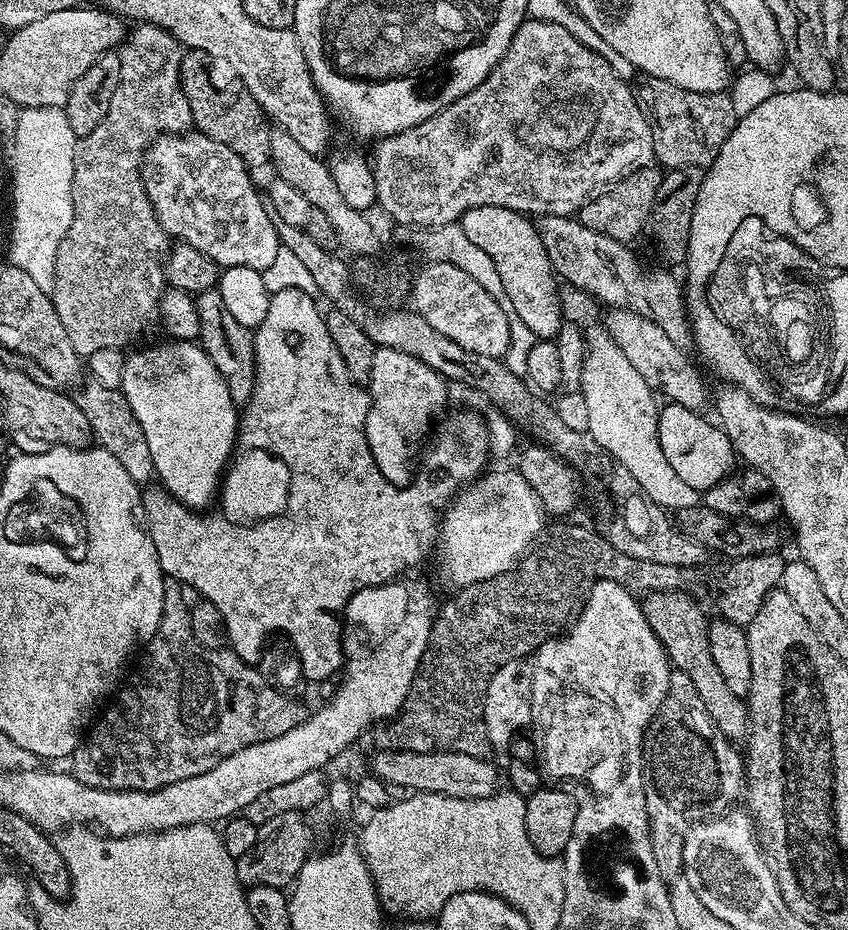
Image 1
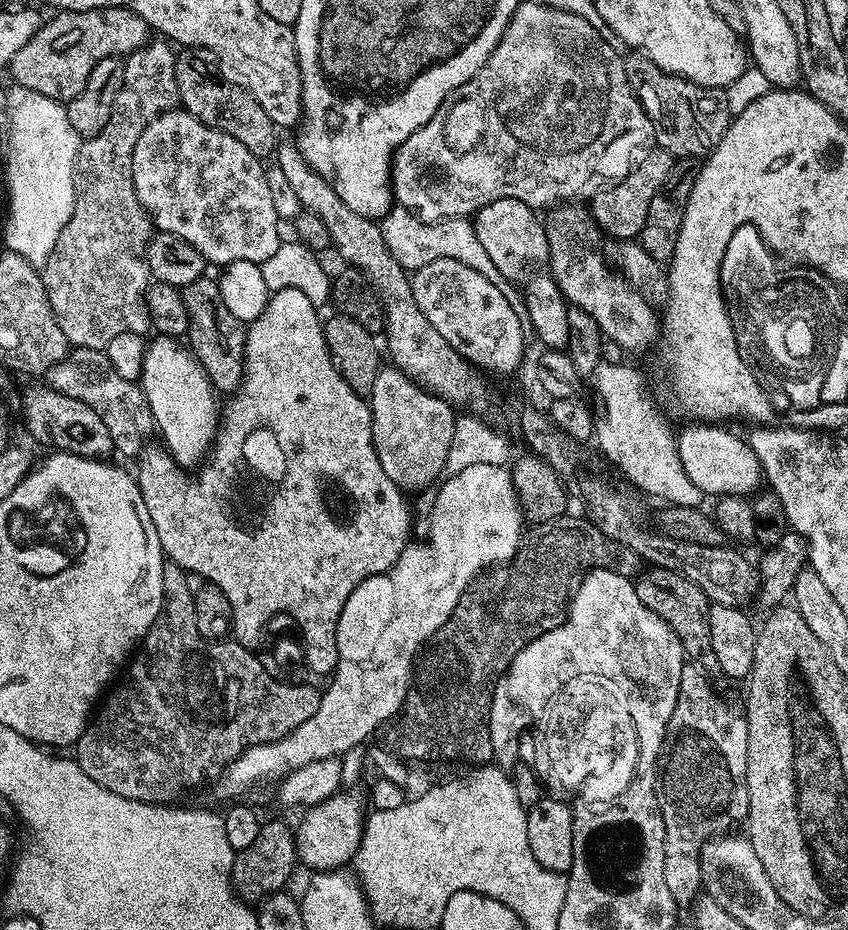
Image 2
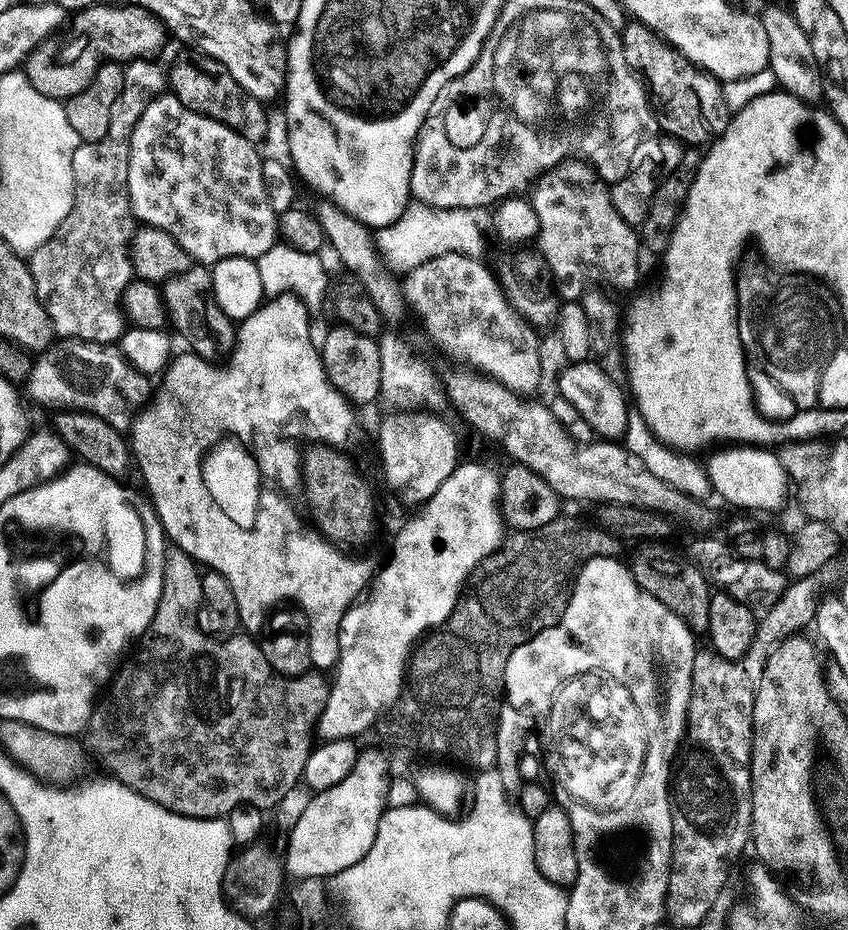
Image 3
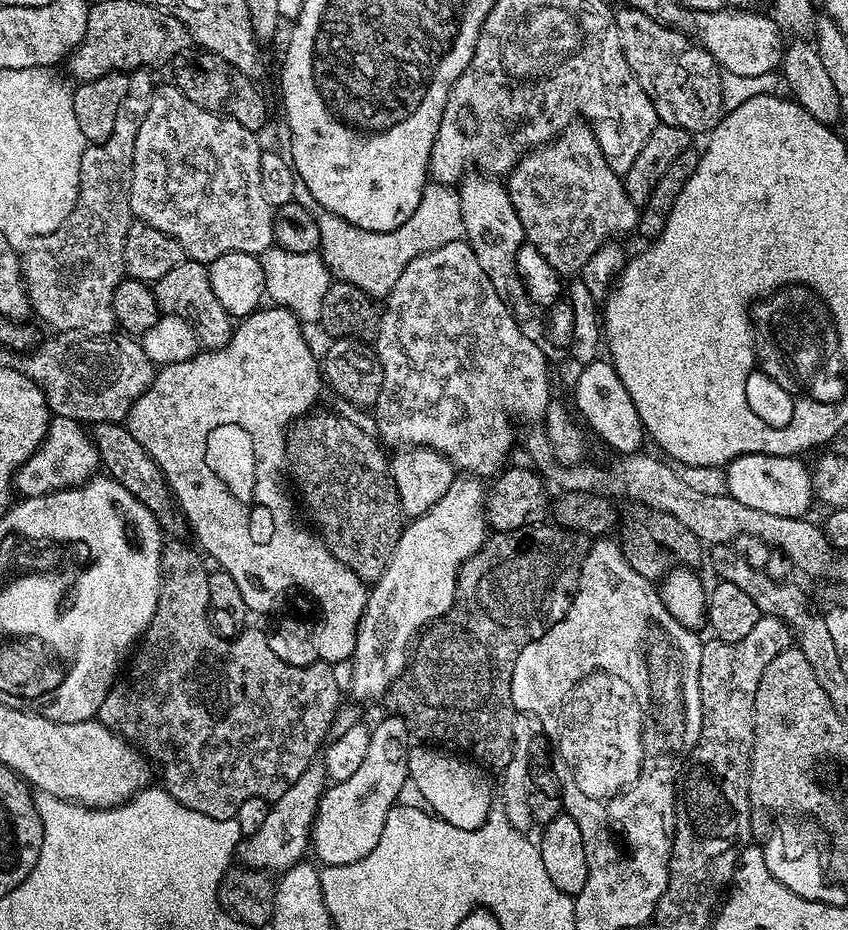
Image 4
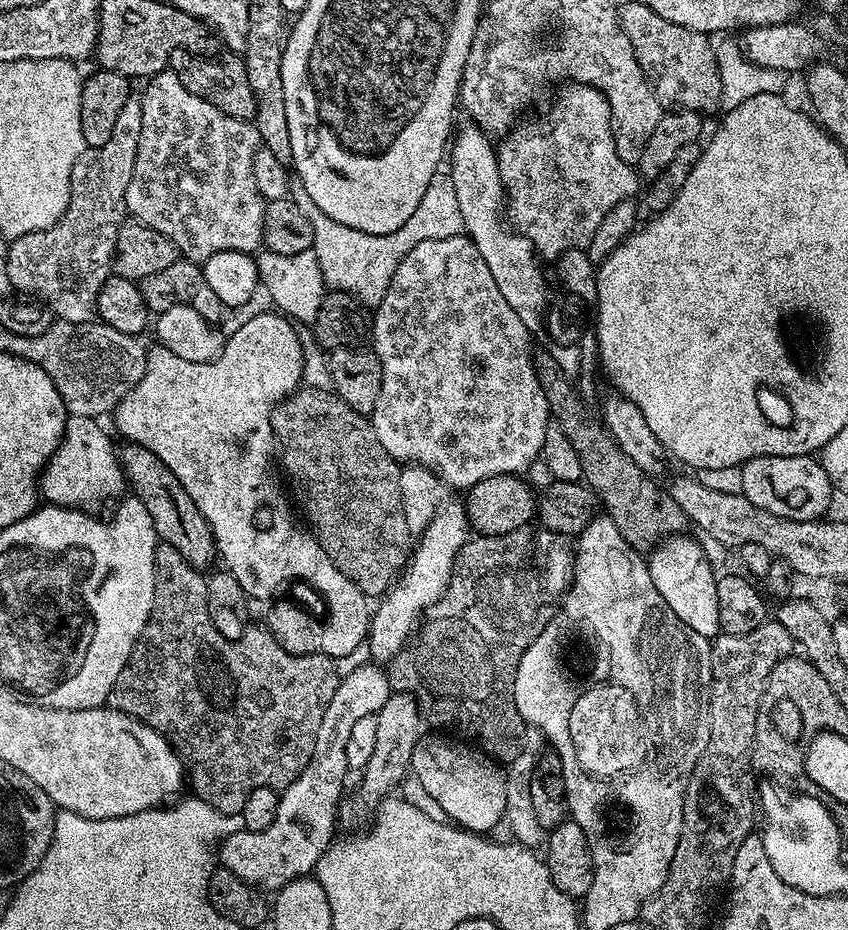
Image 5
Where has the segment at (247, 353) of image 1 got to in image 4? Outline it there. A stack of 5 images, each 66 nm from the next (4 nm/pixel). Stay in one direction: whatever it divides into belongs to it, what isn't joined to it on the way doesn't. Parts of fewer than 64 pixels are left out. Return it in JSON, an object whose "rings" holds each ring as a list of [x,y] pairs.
{"rings":[[[185,258],[174,270],[162,274],[152,285],[151,290],[156,299],[159,311],[165,316],[177,316],[190,322],[196,329],[201,349],[215,350],[226,346],[232,337],[233,317],[222,310],[222,302],[214,298],[214,290],[210,286],[208,269],[201,261]]]}

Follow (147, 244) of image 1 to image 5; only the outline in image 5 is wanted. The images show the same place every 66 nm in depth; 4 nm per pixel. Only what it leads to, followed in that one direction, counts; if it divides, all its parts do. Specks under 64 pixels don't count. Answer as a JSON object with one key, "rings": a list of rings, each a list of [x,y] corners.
{"rings":[[[139,95],[129,96],[126,106],[122,106],[118,119],[110,134],[110,142],[97,148],[85,147],[84,153],[74,162],[72,171],[72,193],[70,202],[52,226],[30,234],[15,237],[8,245],[6,274],[10,282],[30,292],[38,292],[45,309],[54,311],[60,320],[75,324],[89,323],[97,315],[96,299],[109,276],[113,275],[112,260],[116,257],[118,230],[129,215],[126,190],[134,174],[134,162],[138,154],[138,138],[142,134],[142,106]]]}

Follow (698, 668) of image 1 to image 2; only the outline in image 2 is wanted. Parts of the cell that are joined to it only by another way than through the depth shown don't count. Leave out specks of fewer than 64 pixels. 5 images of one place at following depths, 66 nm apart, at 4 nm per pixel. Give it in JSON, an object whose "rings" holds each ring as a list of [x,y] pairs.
{"rings":[[[655,566],[649,567],[647,570],[641,571],[634,580],[636,593],[642,606],[654,610],[654,614],[658,614],[658,618],[665,620],[670,626],[670,630],[674,630],[674,634],[689,657],[711,657],[710,622],[708,621],[710,601],[707,594],[690,578],[686,578],[678,571]]]}

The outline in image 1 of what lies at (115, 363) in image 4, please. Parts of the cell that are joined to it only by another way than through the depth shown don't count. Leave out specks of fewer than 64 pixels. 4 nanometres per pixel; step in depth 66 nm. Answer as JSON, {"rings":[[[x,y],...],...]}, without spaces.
{"rings":[[[89,382],[81,390],[80,396],[78,395],[78,403],[86,414],[86,422],[90,422],[95,443],[110,454],[114,454],[114,458],[122,462],[122,467],[136,484],[147,485],[155,475],[153,459],[150,458],[150,448],[146,443],[145,434],[142,433],[142,426],[132,417],[124,393],[115,388]]]}

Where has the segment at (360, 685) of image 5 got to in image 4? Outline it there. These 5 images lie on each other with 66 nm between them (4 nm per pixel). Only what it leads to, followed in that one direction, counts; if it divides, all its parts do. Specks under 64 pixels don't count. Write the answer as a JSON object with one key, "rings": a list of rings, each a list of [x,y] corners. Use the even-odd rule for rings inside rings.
{"rings":[[[313,763],[305,770],[302,778],[286,790],[269,807],[266,822],[254,834],[244,836],[238,849],[238,860],[245,868],[258,868],[269,874],[283,874],[295,864],[305,859],[312,838],[312,823],[316,820],[316,811],[320,805],[326,787],[326,773],[323,763]],[[305,852],[305,856],[304,856]]]}

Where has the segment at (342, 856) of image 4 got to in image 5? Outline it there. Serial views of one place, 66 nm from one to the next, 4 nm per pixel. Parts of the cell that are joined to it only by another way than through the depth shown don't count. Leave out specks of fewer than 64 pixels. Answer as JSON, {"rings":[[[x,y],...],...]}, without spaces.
{"rings":[[[393,691],[388,701],[376,713],[376,729],[374,730],[374,754],[370,754],[370,762],[359,773],[360,789],[352,801],[341,803],[338,820],[341,825],[356,824],[364,815],[369,815],[370,809],[379,804],[389,795],[388,792],[400,779],[409,775],[412,766],[412,751],[422,738],[420,724],[422,717],[420,705],[416,703],[415,695],[407,696],[404,692]]]}

